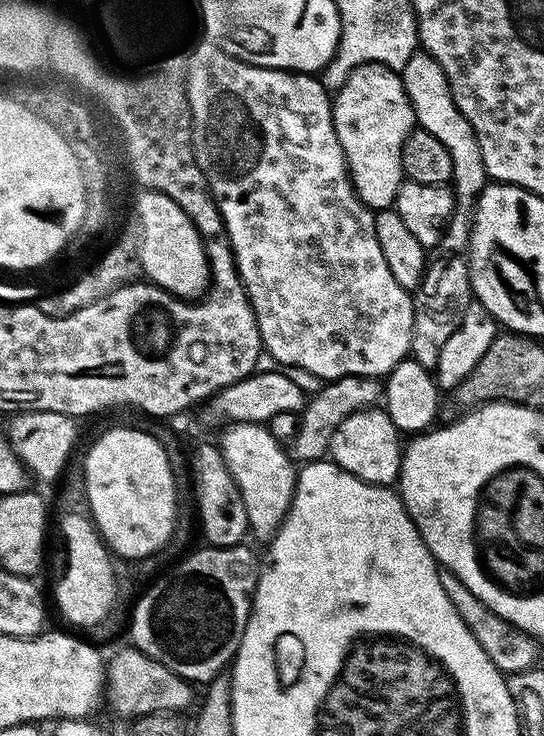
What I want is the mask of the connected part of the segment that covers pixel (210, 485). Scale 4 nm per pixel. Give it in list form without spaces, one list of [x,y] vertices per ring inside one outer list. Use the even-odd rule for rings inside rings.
[[[215,443],[204,444],[196,452],[196,457],[190,460],[191,482],[194,485],[195,511],[198,513],[198,528],[204,531],[204,536],[209,545],[213,548],[233,548],[235,544],[241,543],[249,535],[250,529],[244,503],[236,489],[234,478],[222,458],[219,447]]]

